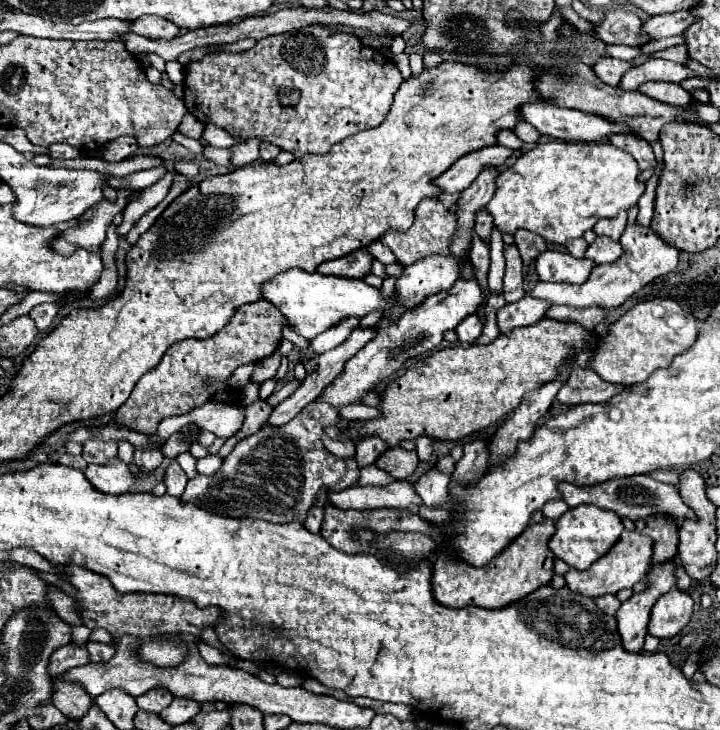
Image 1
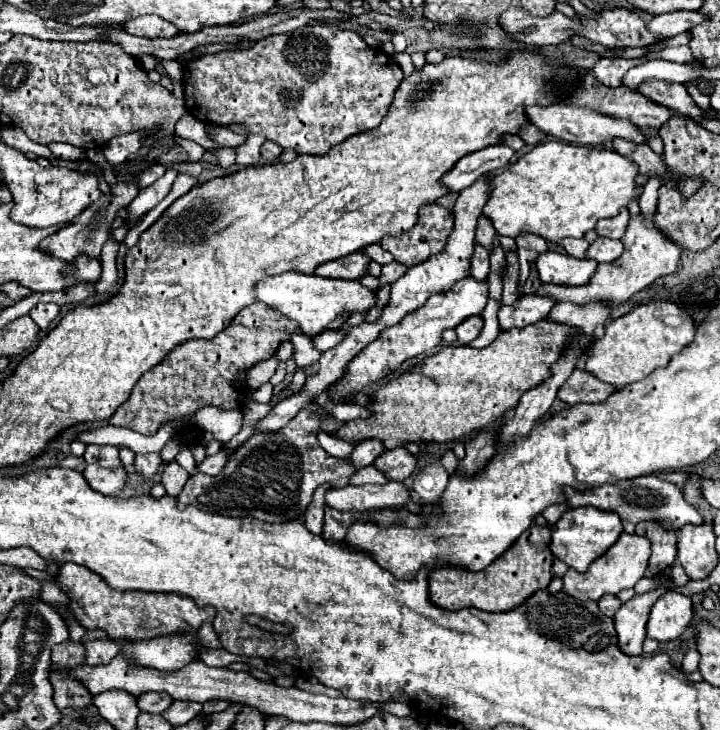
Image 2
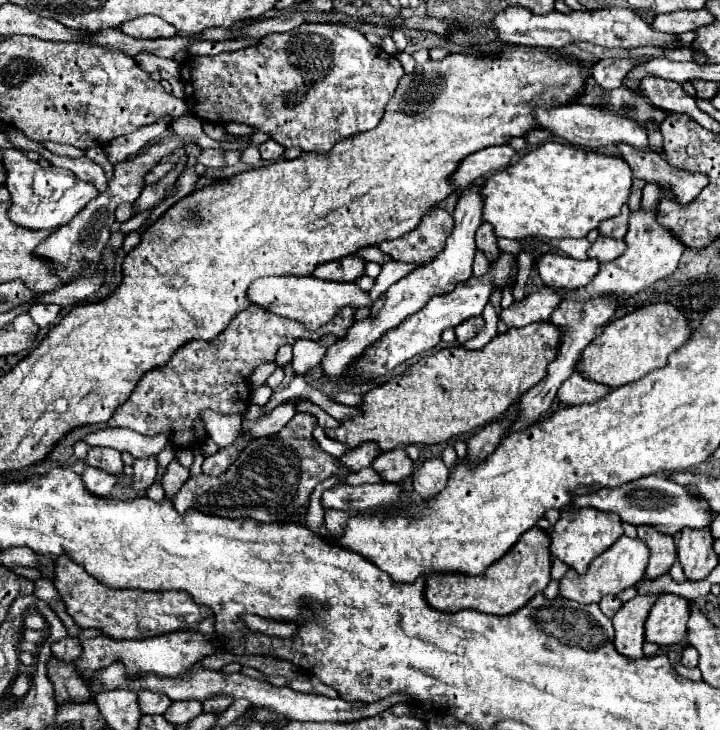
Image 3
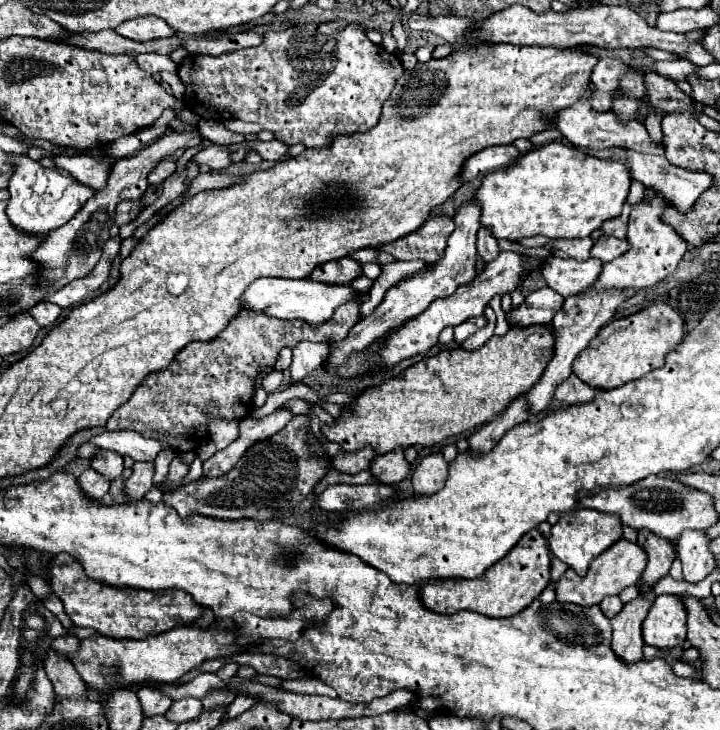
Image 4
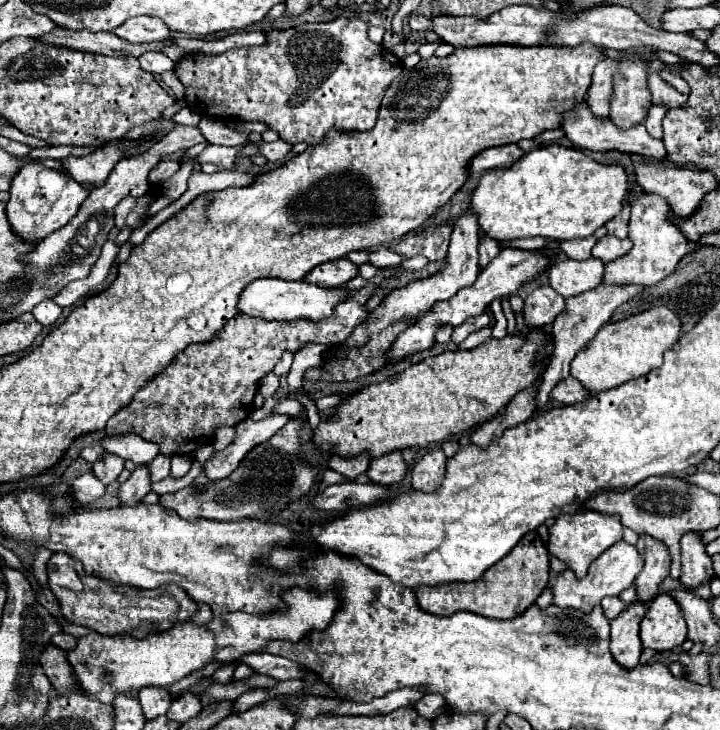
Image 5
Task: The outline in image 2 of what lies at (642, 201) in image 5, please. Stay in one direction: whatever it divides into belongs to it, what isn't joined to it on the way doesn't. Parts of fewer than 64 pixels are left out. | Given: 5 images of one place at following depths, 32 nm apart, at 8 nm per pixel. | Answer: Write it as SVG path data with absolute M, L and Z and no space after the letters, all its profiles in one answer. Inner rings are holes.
M642 214L632 216L622 242L626 246L622 256L610 264L598 264L598 270L594 272L594 276L588 284L574 286L574 288L562 288L556 284L542 284L538 294L548 294L558 302L568 300L574 304L588 304L588 302L600 300L600 302L608 302L608 304L616 306L616 304L630 300L636 292L644 290L646 286L650 286L658 278L672 274L678 266L682 246L678 246L676 242L670 242L670 238L662 230L656 228L652 218L644 218Z

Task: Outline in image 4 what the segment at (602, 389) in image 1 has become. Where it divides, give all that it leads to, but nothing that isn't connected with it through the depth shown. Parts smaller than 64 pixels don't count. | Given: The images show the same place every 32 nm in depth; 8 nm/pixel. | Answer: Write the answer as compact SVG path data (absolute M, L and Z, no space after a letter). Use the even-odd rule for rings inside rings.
M568 376L562 384L558 384L554 398L560 400L562 404L584 404L594 400L594 396L600 394L596 388L584 384L578 376Z

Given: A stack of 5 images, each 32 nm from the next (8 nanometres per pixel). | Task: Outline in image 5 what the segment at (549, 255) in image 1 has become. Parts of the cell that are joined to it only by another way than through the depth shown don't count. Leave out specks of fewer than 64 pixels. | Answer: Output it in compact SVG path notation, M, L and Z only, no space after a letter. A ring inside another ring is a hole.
M590 258L590 260L562 260L562 262L552 262L548 268L548 278L550 286L562 294L564 298L594 290L598 284L602 284L602 272L604 272L604 262Z

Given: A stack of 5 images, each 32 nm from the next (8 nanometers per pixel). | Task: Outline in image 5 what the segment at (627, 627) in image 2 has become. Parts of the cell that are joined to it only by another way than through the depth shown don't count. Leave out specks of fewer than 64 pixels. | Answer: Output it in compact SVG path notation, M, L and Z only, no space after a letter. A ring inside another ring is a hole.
M632 602L618 618L610 620L610 654L622 668L634 668L638 664L642 642L640 642L640 622L646 614L648 604Z

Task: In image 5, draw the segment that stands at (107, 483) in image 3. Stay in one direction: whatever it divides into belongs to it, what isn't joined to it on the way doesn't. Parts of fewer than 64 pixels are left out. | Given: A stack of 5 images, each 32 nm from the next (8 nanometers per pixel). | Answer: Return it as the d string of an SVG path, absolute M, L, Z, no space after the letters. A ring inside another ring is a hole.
M92 472L80 474L72 484L74 484L74 496L78 496L80 504L90 504L106 492L106 486Z

